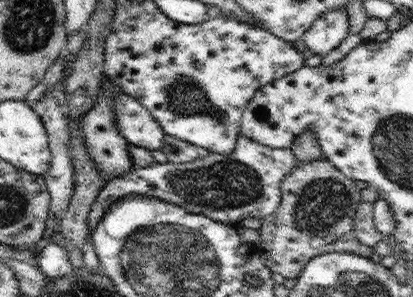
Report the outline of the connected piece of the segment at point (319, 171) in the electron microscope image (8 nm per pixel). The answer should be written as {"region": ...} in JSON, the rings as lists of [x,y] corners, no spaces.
{"region":[[[324,156],[298,163],[292,173],[281,183],[281,201],[274,213],[261,218],[260,242],[257,251],[262,261],[276,273],[287,279],[296,279],[309,261],[321,254],[338,252],[352,253],[369,258],[373,249],[358,242],[353,230],[353,217],[362,201],[355,181],[343,175]]]}

